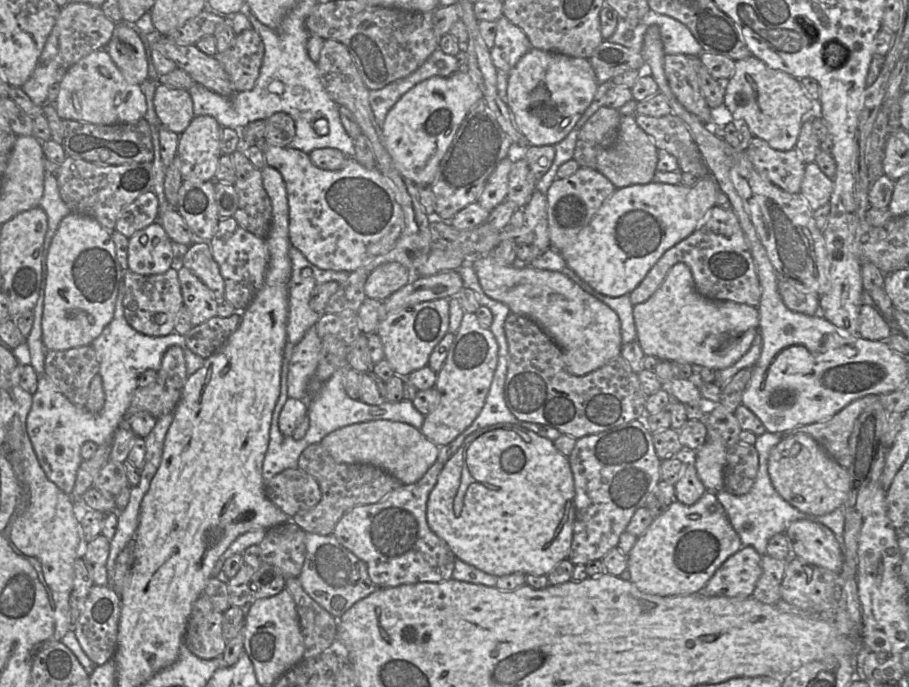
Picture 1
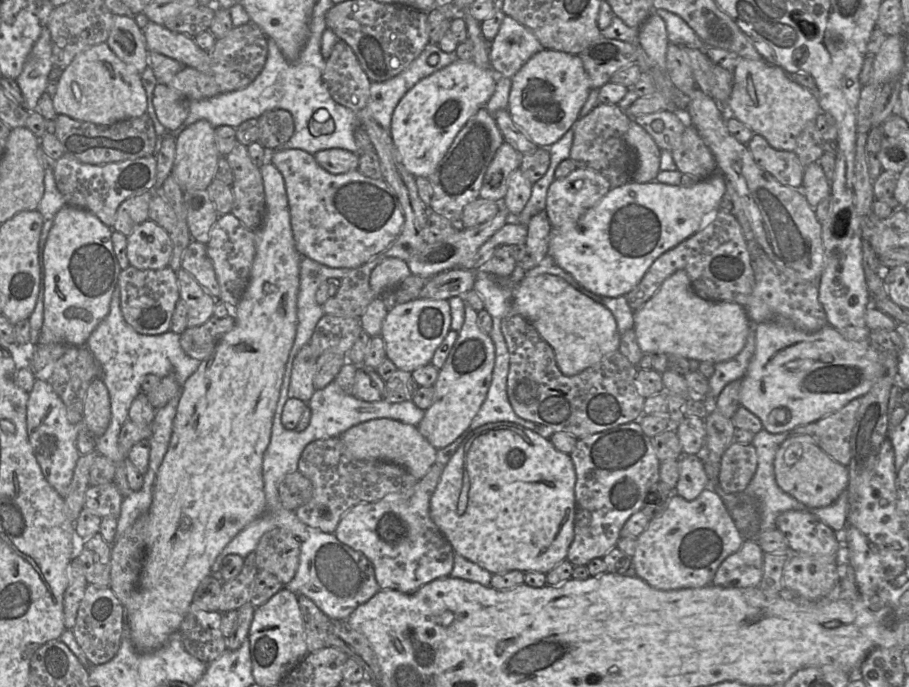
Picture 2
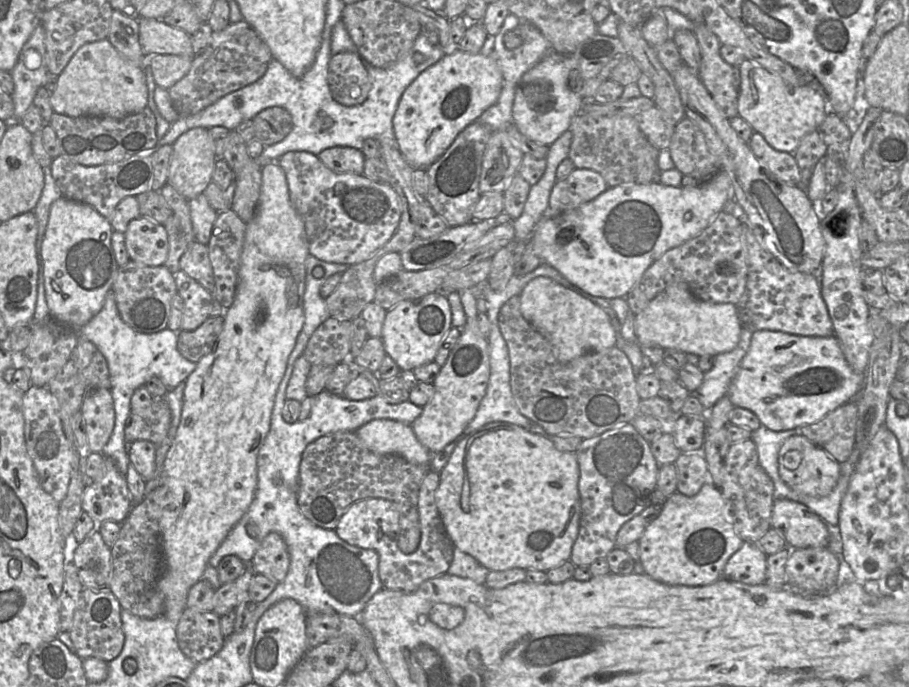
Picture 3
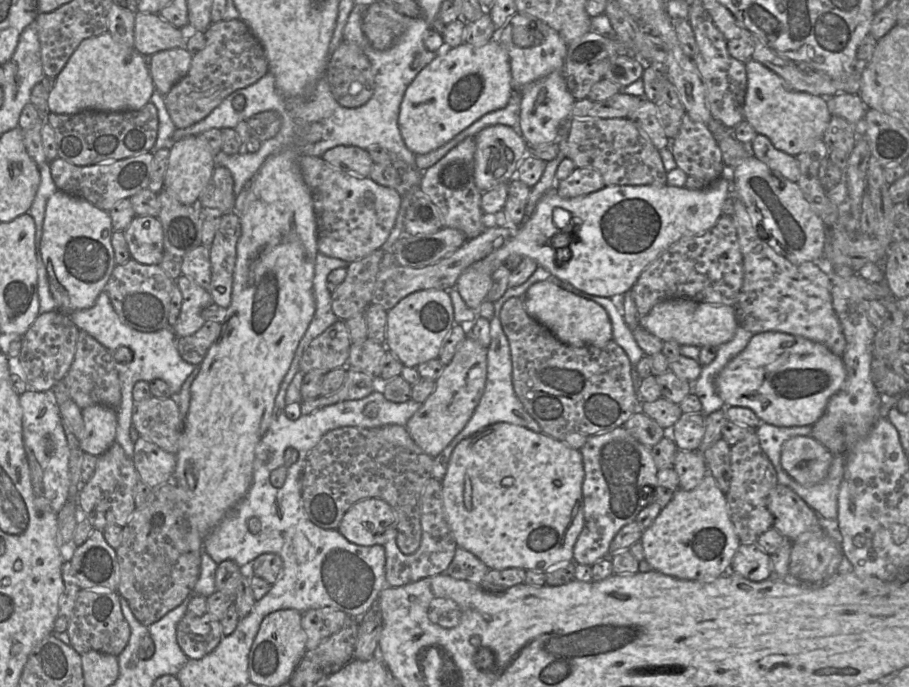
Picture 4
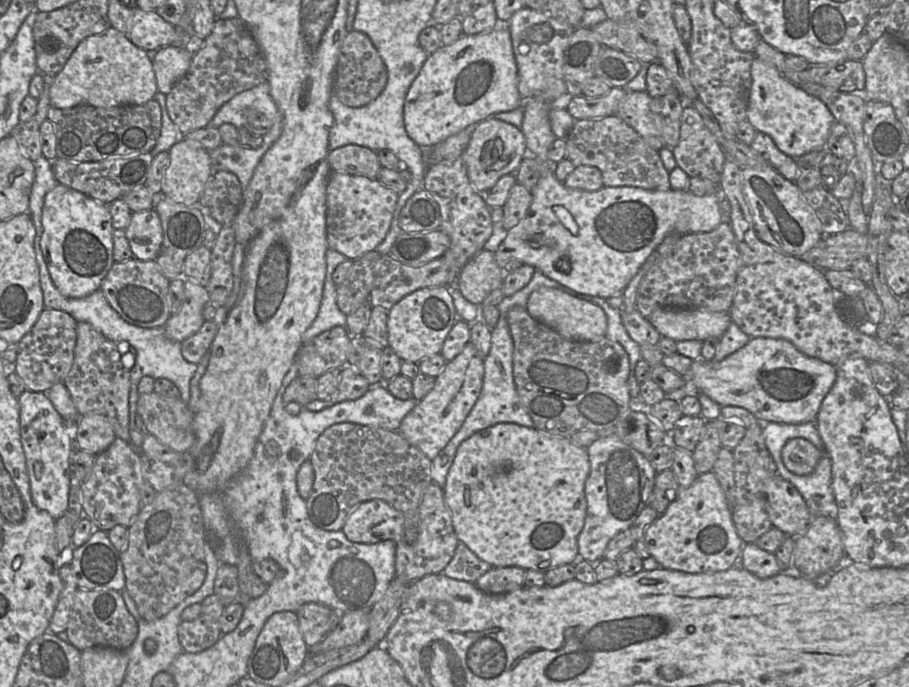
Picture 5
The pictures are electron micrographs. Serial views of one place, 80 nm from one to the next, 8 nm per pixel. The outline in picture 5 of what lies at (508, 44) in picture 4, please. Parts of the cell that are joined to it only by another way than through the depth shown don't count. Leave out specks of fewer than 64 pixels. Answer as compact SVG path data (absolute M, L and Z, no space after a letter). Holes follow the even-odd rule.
M528 7L517 10L505 25L511 34L518 70L518 90L522 99L541 100L552 103L552 106L564 106L564 102L571 97L564 82L564 53L575 28L563 19L547 16ZM535 24L548 24L552 27L553 36L548 43L537 44L528 40L527 29Z

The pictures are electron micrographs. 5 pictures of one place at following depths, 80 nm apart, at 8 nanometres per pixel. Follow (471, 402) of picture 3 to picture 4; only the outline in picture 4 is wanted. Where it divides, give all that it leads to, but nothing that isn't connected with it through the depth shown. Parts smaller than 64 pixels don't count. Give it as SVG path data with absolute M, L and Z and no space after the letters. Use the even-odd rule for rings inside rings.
M469 266L461 273L454 288L470 309L478 311L482 302L487 299L491 286L491 275L480 273L473 266ZM468 336L435 381L435 390L408 420L405 427L410 436L429 456L434 458L441 453L473 415L486 385L487 351L488 348Z

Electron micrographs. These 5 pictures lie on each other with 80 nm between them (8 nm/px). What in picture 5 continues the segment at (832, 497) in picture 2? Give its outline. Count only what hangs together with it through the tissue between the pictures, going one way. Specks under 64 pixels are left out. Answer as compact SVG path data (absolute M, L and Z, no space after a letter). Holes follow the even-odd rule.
M797 437L786 442L782 449L785 467L793 474L803 476L814 471L822 451L805 438Z

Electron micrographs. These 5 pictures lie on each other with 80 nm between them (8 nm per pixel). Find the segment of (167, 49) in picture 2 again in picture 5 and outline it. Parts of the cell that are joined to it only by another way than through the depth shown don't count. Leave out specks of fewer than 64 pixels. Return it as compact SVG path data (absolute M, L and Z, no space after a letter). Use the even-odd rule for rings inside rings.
M135 7L126 36L137 47L151 51L171 44L179 44L180 32L156 11Z

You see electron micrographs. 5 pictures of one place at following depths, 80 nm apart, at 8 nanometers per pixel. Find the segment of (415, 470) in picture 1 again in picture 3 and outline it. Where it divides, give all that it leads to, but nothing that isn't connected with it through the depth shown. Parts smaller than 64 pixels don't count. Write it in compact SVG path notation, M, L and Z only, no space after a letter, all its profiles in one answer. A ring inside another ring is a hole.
M377 419L363 425L355 433L374 453L397 455L412 464L430 465L432 453L419 442L411 425Z

